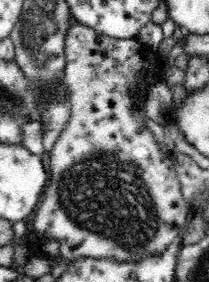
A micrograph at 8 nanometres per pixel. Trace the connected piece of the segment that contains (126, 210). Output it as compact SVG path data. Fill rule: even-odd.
M73 16L69 20L69 25L66 38L64 39L64 55L66 58L66 65L64 65L64 77L63 83L68 86L70 90L70 99L68 101L71 107L71 113L66 127L62 129L56 143L52 145L52 149L48 151L48 179L46 179L46 187L42 191L42 197L37 202L36 208L32 211L31 219L28 219L27 237L33 240L33 243L40 242L40 236L56 240L59 243L58 255L48 258L51 262L56 263L59 260L65 261L68 265L78 258L94 258L94 259L109 259L116 260L116 262L135 262L141 260L142 257L161 254L168 249L172 243L177 242L179 232L184 223L186 223L186 214L190 205L186 203L184 196L180 189L180 182L176 168L172 159L162 156L162 152L158 150L156 142L154 142L154 136L152 132L142 125L142 122L138 122L134 116L132 116L133 99L131 96L141 93L146 90L149 83L158 81L162 76L158 73L160 67L164 67L164 61L158 49L154 51L152 48L140 43L137 39L114 39L107 37L102 33L96 32L96 30L82 26L76 22L76 18Z

